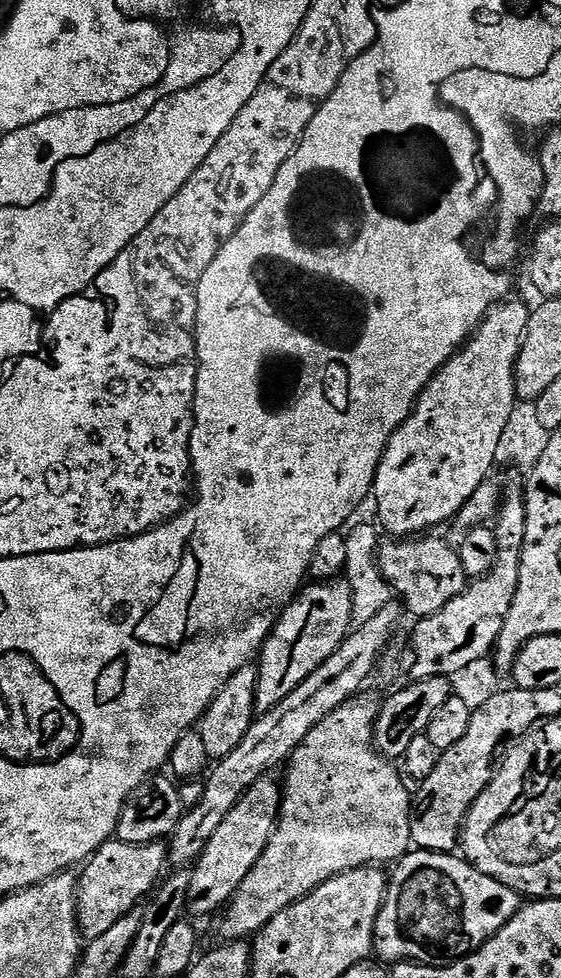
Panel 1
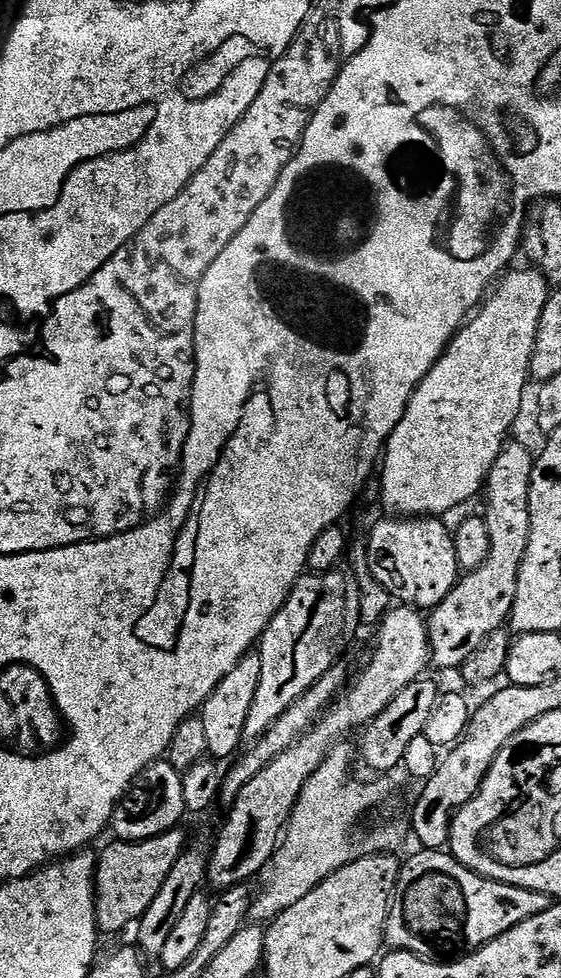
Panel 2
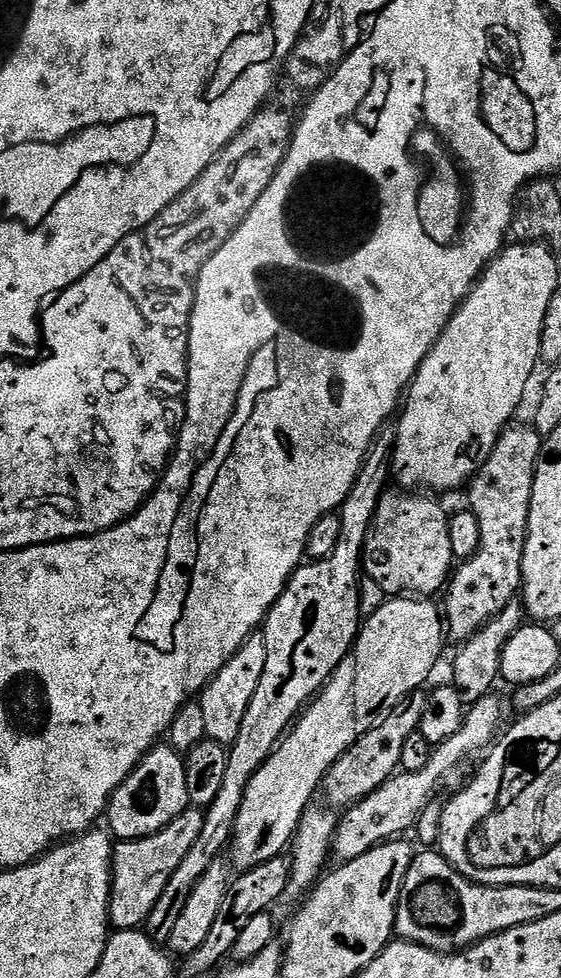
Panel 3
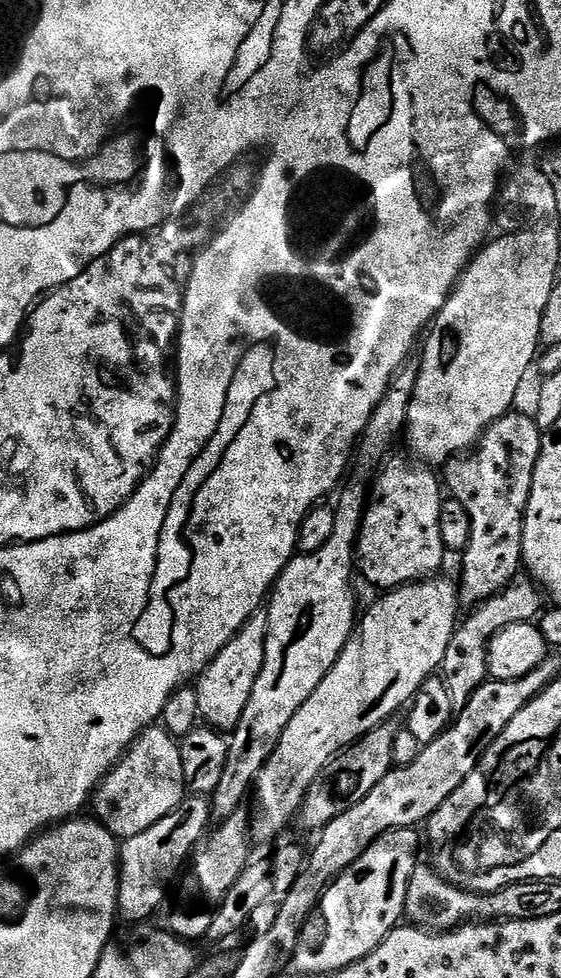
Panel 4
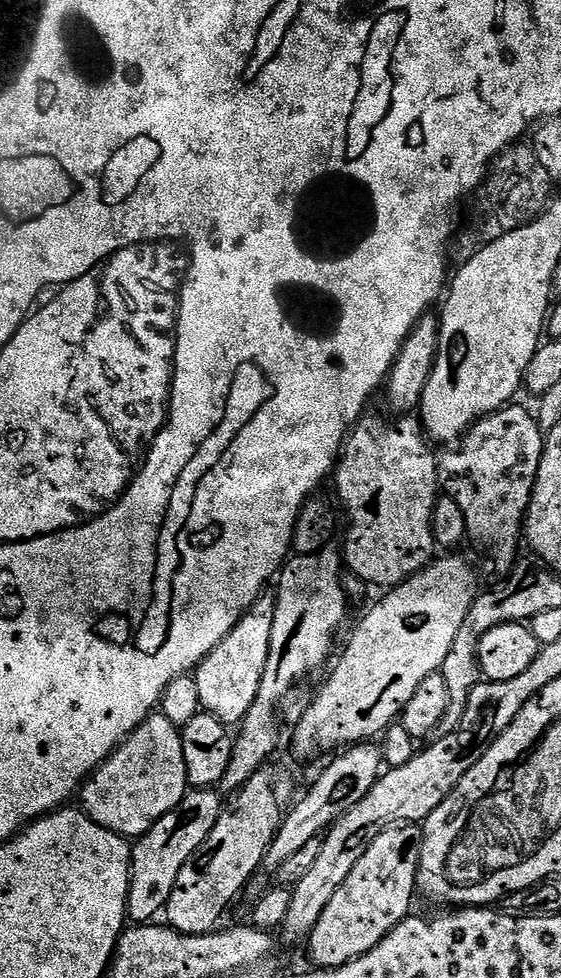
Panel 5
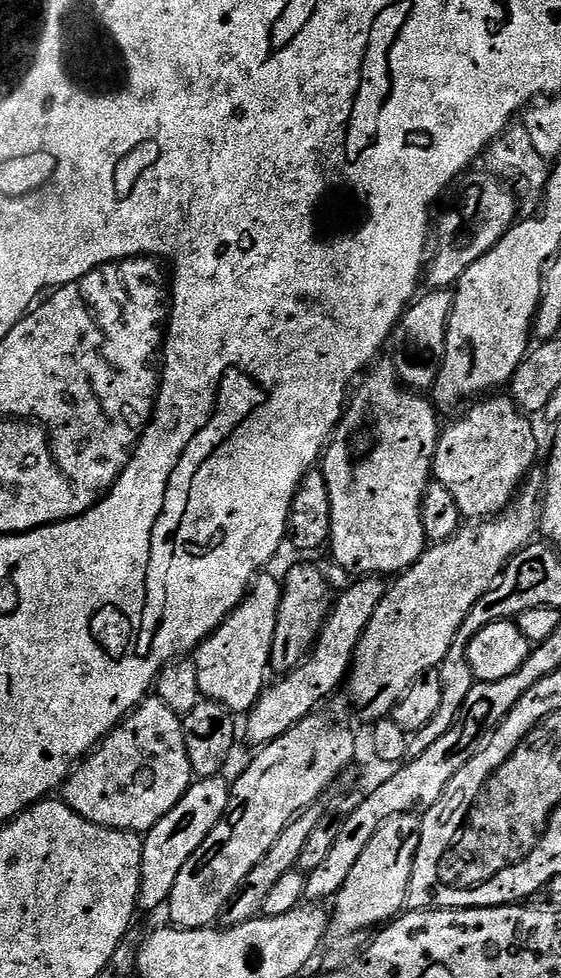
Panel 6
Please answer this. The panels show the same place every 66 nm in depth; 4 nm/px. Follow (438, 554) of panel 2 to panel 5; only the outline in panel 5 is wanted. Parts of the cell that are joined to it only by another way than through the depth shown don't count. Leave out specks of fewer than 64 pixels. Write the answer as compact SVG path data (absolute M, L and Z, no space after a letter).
M365 414L344 438L334 469L336 492L348 511L348 533L344 536L342 560L347 571L358 574L369 586L387 590L416 576L432 563L438 545L432 533L432 515L438 499L438 456L432 453L423 424L412 414L400 414L396 420Z

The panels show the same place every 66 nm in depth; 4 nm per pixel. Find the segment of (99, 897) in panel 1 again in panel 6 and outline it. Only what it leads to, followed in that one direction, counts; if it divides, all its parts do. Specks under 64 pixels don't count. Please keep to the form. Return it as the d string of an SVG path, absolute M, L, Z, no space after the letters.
M223 775L197 779L186 790L184 797L176 803L176 808L170 810L170 814L162 817L143 837L144 849L140 867L142 878L140 879L140 899L138 901L141 913L152 912L155 908L163 909L167 905L170 890L174 890L174 882L178 879L182 866L186 866L186 862L190 862L190 854L194 854L194 850L198 850L198 846L202 846L202 842L206 842L210 830L214 830L214 826L218 826L218 822L228 813L228 799L232 796L232 789L229 781L226 782L224 779Z

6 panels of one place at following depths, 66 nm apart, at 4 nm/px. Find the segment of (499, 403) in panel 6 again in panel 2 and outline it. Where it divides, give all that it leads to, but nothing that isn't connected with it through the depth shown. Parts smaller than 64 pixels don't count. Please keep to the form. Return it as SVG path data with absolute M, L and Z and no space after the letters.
M505 443L482 489L482 515L486 526L490 526L490 558L486 558L486 562L482 562L482 566L478 566L473 572L464 572L456 581L454 590L450 590L446 598L442 598L437 608L431 609L426 620L430 660L440 668L463 669L466 658L470 658L470 654L474 654L474 650L478 650L478 646L482 646L482 642L486 642L486 638L494 634L494 630L505 627L512 615L514 598L518 594L518 574L524 551L530 542L530 478L534 463L534 452L524 444L512 443Z

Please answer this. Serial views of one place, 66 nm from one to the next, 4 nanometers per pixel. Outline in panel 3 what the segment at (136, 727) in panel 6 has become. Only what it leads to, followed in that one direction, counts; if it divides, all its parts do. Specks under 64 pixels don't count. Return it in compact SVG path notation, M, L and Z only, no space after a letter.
M157 746L142 757L139 766L108 799L106 828L117 841L141 840L170 826L189 807L184 756L171 746Z

